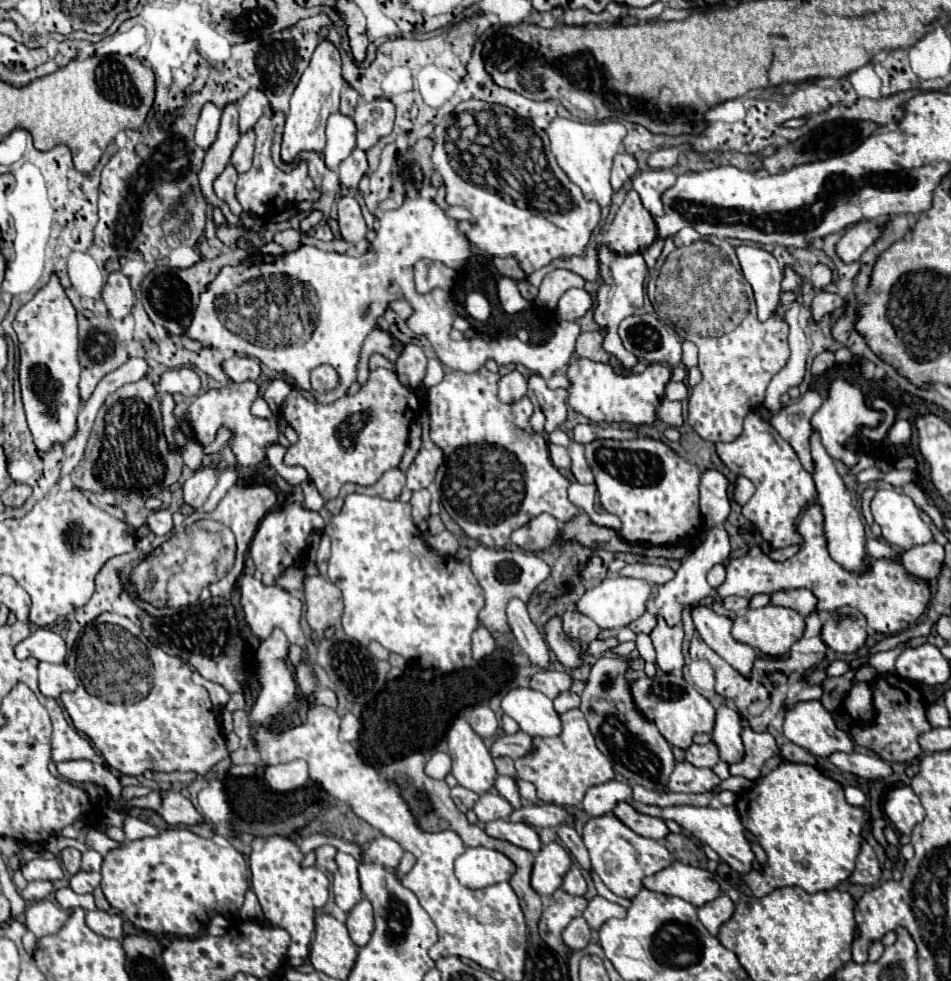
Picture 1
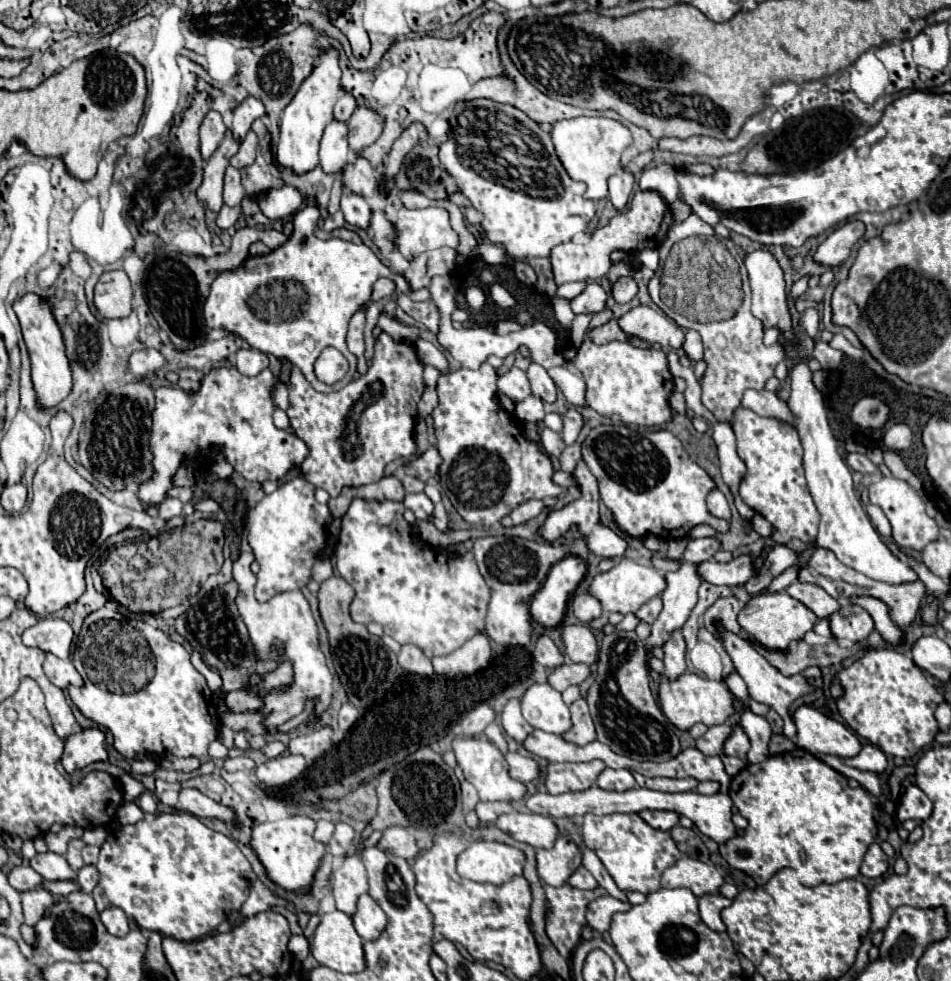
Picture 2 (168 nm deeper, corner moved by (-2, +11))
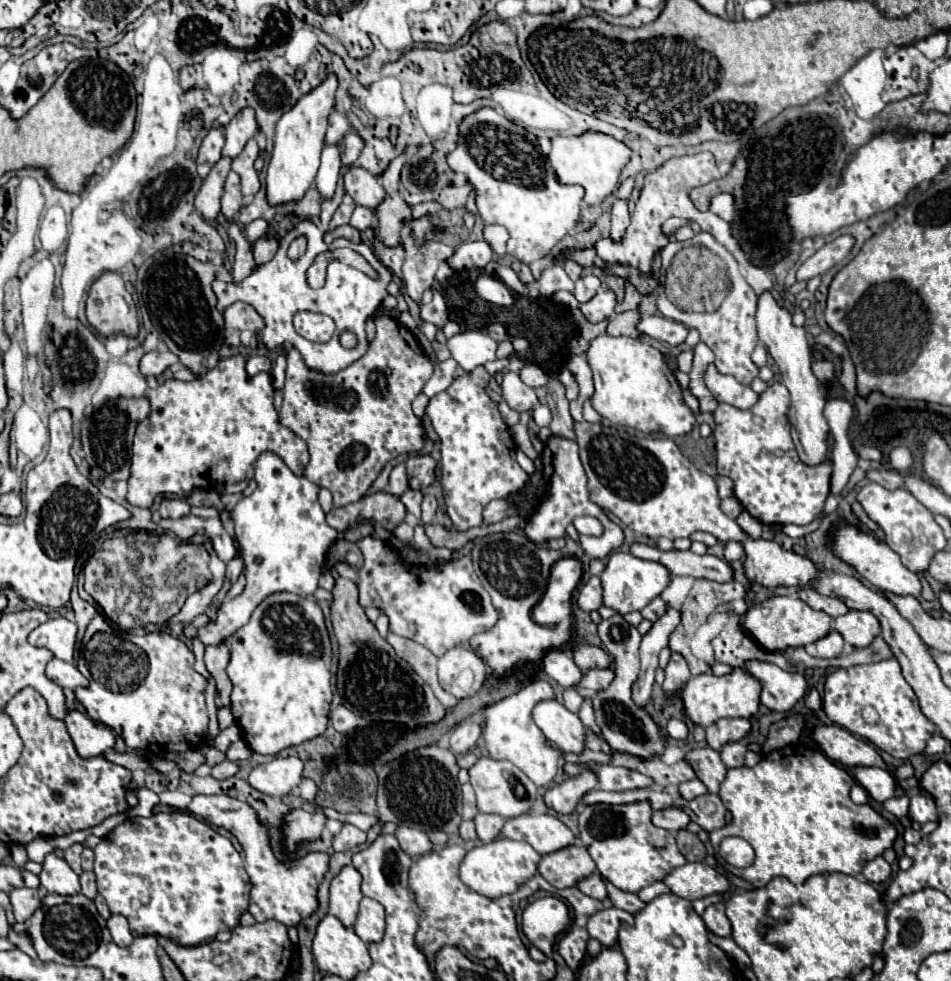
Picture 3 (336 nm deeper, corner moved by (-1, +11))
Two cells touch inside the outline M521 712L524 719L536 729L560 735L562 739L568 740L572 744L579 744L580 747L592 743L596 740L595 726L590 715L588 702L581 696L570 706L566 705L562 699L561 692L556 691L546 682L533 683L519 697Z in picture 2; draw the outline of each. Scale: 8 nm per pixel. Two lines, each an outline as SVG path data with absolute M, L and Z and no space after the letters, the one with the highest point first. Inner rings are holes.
M547 681L530 685L519 701L522 715L532 727L560 736L571 729L569 705Z
M581 696L569 706L571 713L572 727L562 734L562 739L572 744L579 744L580 747L596 740L595 726L590 715L588 702Z

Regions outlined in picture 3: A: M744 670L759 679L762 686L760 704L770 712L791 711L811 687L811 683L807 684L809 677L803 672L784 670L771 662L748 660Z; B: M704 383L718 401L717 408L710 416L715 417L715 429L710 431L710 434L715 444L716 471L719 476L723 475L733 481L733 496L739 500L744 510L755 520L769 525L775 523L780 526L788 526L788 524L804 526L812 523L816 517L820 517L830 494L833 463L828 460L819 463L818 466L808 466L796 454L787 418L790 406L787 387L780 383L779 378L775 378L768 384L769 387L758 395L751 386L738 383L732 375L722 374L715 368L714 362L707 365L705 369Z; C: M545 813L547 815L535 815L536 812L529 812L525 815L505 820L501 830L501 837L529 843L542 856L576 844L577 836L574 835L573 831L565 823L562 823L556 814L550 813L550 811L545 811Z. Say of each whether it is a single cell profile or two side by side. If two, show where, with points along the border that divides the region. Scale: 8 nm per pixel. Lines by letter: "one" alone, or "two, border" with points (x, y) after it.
A: one
B: two, border (759, 395), (754, 404), (746, 409), (732, 406), (727, 402), (718, 402)
C: one

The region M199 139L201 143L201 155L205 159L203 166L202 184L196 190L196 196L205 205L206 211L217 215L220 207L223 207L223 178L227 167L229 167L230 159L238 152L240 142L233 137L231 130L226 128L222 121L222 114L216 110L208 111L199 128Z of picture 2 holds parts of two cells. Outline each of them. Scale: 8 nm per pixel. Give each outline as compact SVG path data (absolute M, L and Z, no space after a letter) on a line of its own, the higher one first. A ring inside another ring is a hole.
M216 110L208 111L199 128L202 158L210 158L223 141L226 130L222 114Z
M227 128L224 139L203 166L202 184L196 190L196 196L205 205L206 211L217 215L223 207L223 178L230 159L238 152L240 142L233 137Z

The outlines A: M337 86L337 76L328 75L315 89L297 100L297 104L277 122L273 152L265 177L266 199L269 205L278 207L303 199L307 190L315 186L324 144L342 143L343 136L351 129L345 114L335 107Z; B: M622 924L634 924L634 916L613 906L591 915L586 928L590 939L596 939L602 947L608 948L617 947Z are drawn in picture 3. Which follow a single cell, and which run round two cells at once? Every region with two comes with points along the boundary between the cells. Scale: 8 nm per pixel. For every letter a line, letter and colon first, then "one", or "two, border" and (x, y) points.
A: two, border (335, 107), (330, 112), (327, 120), (324, 143)
B: one

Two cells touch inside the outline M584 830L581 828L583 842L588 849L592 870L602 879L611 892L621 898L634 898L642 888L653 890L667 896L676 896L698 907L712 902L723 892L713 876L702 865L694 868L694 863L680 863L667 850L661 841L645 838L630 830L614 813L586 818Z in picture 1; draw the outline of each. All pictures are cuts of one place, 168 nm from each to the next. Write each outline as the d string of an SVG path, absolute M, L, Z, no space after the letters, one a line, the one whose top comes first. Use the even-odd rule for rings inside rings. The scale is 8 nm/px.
M614 813L588 817L586 820L588 822L584 830L581 828L581 832L584 845L588 849L592 870L616 896L632 900L645 887L644 878L669 868L675 862L675 858L661 841L636 834Z
M675 861L669 868L644 878L643 884L647 890L682 898L698 909L718 898L723 888L718 886L721 882L716 876L703 869L702 865L698 868L694 865Z

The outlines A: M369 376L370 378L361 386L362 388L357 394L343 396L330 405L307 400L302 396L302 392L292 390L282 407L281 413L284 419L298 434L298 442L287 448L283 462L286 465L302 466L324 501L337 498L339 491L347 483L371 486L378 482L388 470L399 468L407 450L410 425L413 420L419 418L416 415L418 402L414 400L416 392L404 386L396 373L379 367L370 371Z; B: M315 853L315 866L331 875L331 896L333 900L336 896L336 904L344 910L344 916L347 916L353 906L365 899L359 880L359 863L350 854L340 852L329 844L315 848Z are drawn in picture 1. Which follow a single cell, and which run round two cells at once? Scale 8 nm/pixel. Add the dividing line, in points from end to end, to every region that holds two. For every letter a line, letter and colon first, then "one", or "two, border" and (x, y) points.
A: one
B: two, border (338, 850), (334, 856), (337, 868), (330, 874)

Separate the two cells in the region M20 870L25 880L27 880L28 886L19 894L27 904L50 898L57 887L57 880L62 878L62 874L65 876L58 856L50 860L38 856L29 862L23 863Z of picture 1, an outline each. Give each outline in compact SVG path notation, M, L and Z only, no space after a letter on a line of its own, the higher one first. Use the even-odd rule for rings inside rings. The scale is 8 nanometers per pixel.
M38 856L29 862L23 863L20 870L27 882L48 881L53 884L58 884L57 880L62 878L62 874L65 876L58 856L50 860L45 860Z
M31 881L27 885L22 892L19 892L27 904L50 898L57 887L48 881Z

